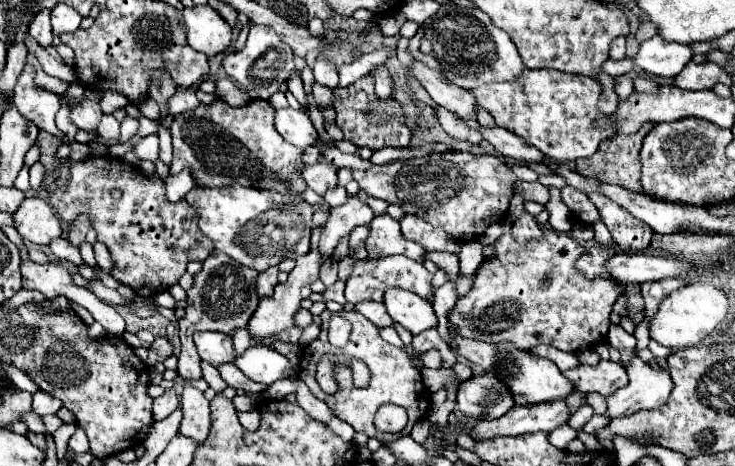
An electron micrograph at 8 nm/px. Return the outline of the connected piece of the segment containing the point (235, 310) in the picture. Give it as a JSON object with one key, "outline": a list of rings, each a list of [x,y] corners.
{"outline":[[[212,251],[204,261],[200,273],[194,275],[194,287],[188,291],[188,307],[184,319],[178,321],[178,335],[180,335],[180,355],[178,355],[178,373],[182,379],[196,381],[202,379],[201,359],[193,342],[192,333],[196,331],[230,331],[238,327],[246,327],[252,313],[258,307],[258,295],[254,291],[254,277],[258,273],[250,271],[236,263],[222,251]]]}

